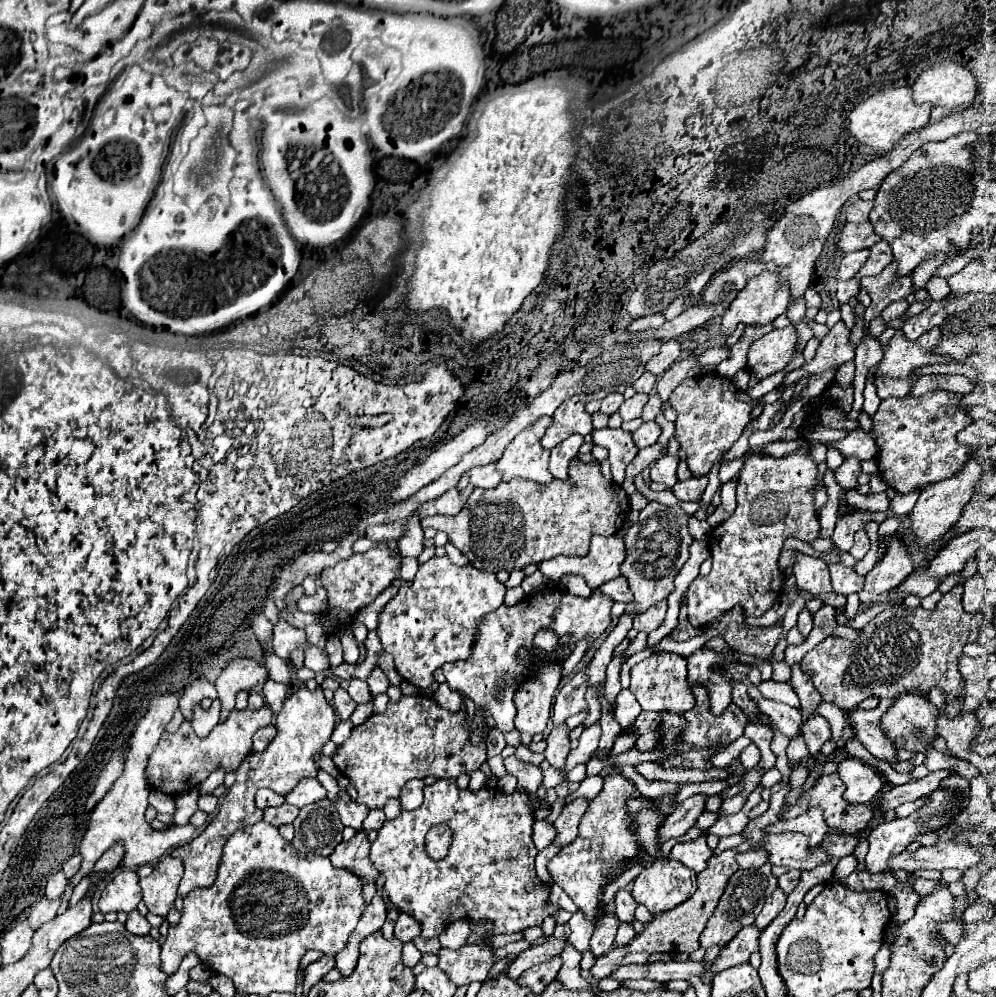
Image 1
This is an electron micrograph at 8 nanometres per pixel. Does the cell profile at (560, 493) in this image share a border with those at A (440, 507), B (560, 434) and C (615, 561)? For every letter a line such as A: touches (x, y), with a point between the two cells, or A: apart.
A: touches (450, 515)
B: apart
C: touches (579, 556)

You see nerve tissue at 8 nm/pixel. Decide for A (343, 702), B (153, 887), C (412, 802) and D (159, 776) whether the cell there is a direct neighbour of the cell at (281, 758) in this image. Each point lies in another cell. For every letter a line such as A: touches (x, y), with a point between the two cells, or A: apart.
A: touches (334, 710)
B: touches (182, 871)
C: apart
D: touches (243, 760)

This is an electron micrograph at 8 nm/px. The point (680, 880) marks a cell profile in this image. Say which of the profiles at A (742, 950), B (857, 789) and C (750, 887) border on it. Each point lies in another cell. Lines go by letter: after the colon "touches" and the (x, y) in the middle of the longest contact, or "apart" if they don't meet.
A: apart
B: apart
C: apart

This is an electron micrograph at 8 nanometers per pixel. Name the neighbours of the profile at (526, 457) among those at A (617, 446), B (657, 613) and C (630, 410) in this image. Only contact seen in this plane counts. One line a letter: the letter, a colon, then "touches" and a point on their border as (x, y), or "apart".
A: apart
B: apart
C: apart

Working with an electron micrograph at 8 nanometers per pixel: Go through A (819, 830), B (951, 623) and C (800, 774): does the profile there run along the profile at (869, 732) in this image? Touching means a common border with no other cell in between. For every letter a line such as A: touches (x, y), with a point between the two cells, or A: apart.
A: apart
B: touches (888, 697)
C: apart

